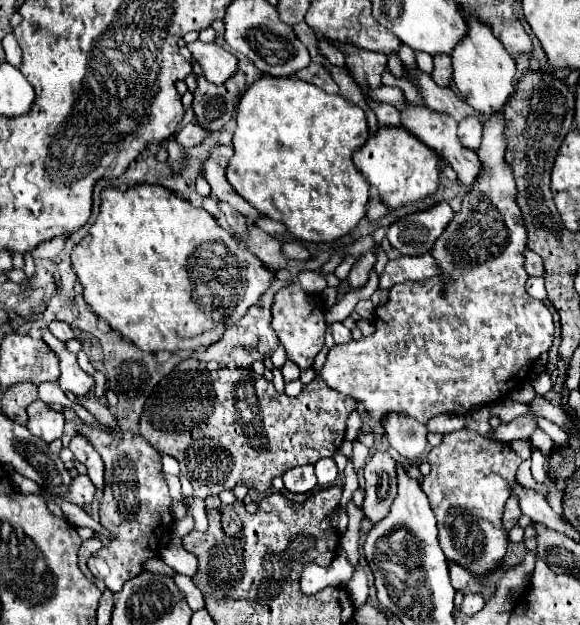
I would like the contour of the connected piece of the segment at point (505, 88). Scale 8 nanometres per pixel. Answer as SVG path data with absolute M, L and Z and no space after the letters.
M466 17L468 21L468 35L464 41L454 49L452 53L452 65L454 65L454 83L464 97L464 101L484 115L496 115L504 109L506 101L516 91L514 73L516 65L514 59L502 49L502 43L494 37L490 27L486 27L480 21L474 21L474 17Z

